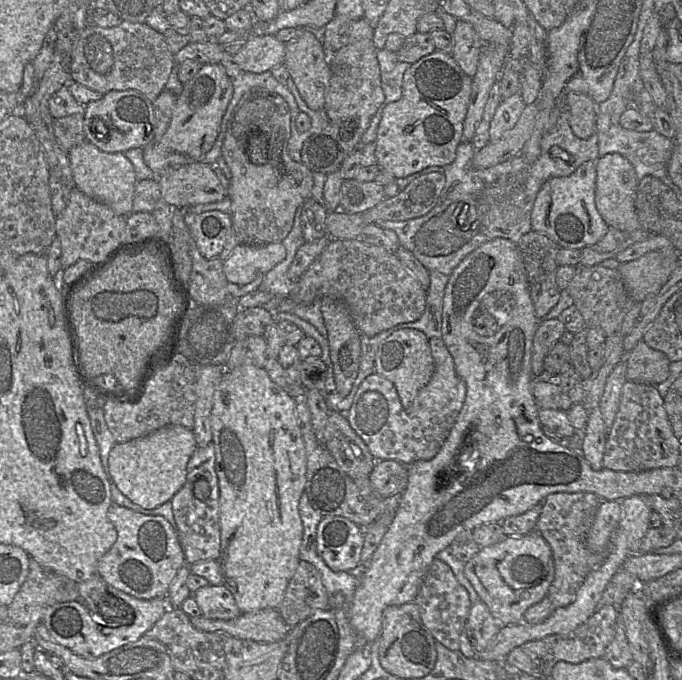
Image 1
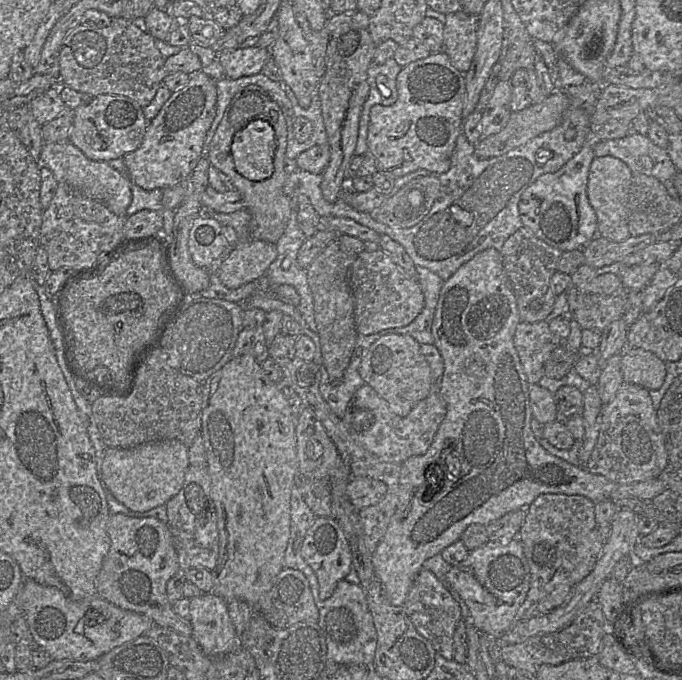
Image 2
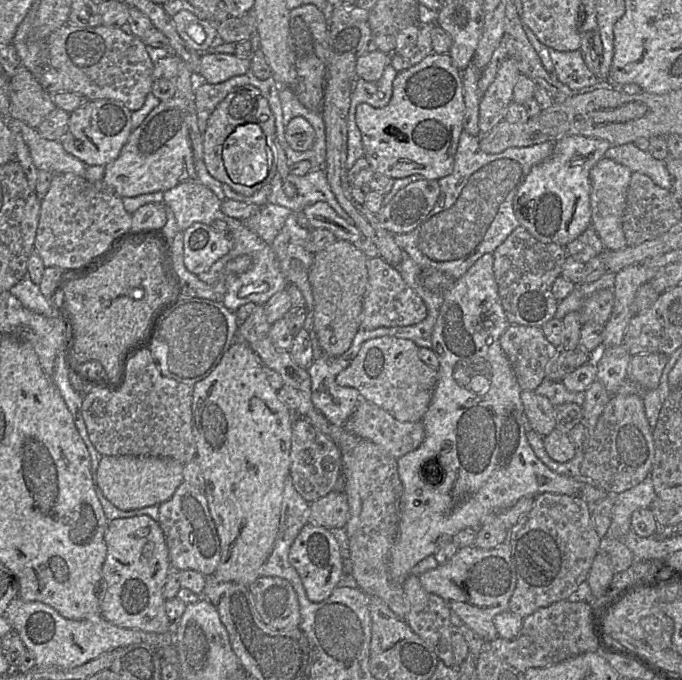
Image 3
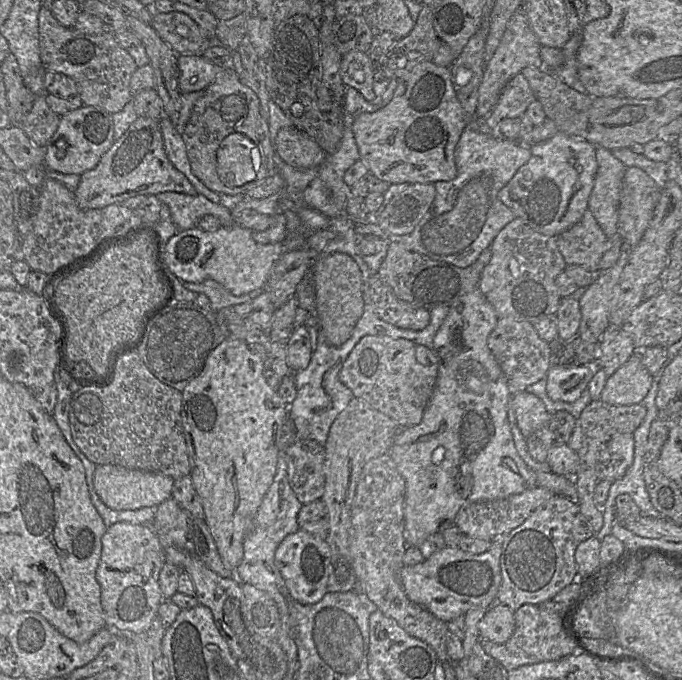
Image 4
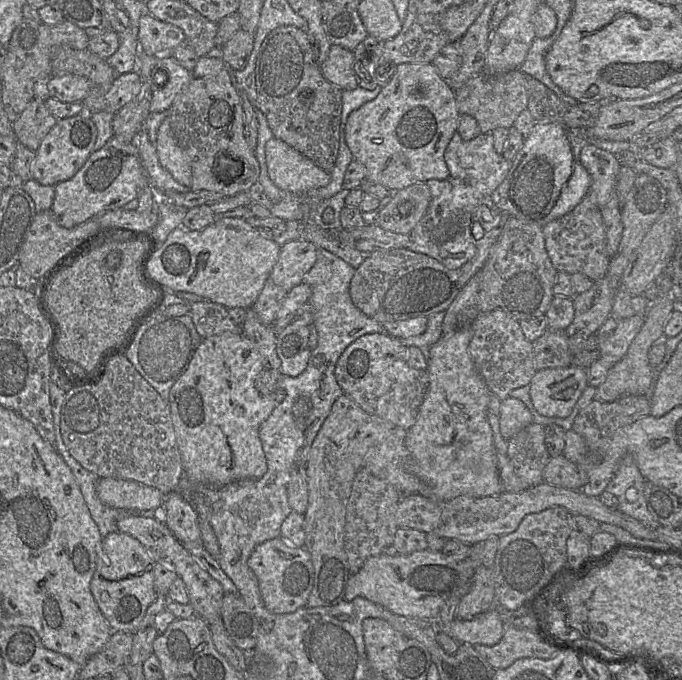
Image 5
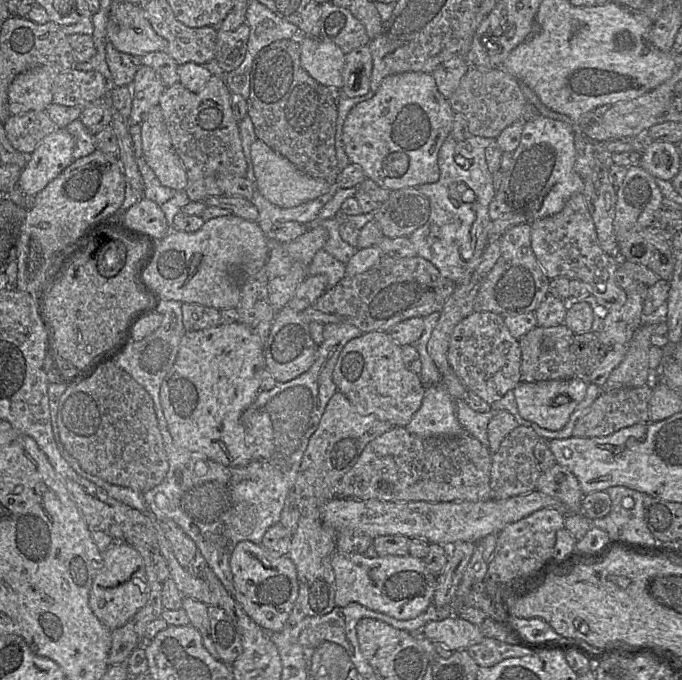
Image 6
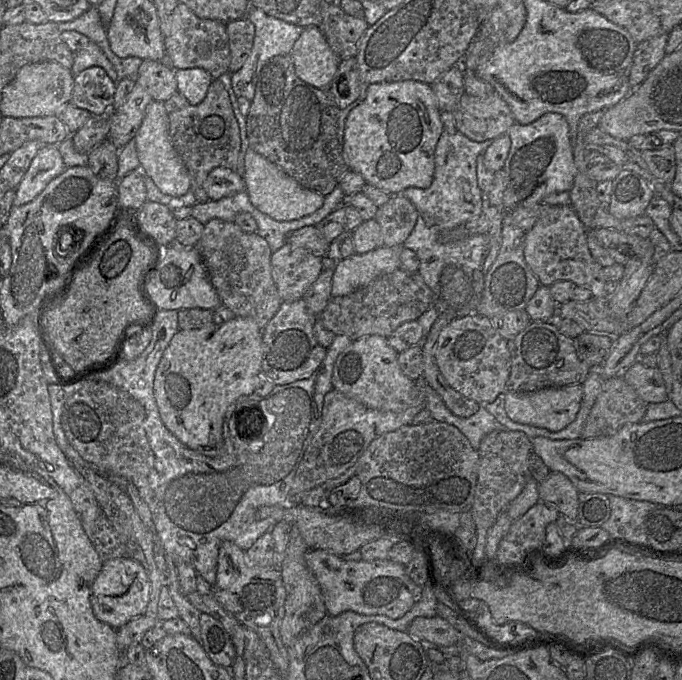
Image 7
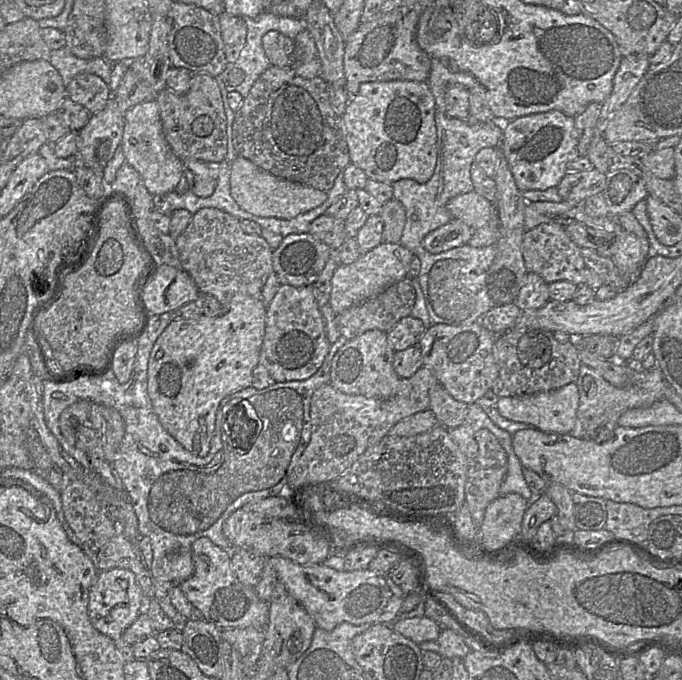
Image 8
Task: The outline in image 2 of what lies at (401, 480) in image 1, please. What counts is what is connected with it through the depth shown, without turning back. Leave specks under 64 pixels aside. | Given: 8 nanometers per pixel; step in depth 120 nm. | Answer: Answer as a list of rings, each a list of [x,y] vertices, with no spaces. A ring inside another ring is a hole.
[[[369,477],[352,478],[346,488],[350,502],[359,511],[382,501],[386,492],[384,482]]]

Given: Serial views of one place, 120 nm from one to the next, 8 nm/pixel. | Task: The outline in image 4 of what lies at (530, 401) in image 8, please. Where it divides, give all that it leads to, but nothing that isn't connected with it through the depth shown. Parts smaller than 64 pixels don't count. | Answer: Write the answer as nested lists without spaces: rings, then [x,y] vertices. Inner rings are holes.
[[[553,363],[547,372],[546,391],[553,401],[576,401],[594,375],[594,366],[565,367]]]

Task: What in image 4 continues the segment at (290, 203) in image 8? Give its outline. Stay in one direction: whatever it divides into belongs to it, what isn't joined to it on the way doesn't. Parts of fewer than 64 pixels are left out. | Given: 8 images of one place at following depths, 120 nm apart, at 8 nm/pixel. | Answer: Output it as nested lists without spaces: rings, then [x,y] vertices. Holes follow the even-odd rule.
[[[293,126],[281,129],[274,141],[275,153],[294,168],[319,167],[326,154],[309,136]]]

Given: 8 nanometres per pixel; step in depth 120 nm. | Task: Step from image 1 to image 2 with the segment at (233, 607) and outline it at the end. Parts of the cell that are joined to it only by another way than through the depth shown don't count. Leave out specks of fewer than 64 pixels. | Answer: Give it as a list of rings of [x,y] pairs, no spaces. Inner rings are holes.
[[[204,593],[191,598],[189,608],[191,636],[206,655],[222,656],[241,647],[224,598]]]

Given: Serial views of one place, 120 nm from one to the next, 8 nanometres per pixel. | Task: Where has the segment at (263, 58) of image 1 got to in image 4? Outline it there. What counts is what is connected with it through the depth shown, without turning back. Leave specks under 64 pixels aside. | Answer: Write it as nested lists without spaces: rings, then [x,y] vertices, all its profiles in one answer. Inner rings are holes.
[[[178,55],[177,63],[182,94],[205,90],[221,71],[220,67],[202,55]]]

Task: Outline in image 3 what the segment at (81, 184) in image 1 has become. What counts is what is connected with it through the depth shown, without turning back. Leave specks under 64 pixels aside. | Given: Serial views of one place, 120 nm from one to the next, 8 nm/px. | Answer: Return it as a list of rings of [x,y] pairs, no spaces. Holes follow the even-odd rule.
[[[9,119],[7,123],[14,135],[21,135],[28,146],[32,161],[38,169],[48,170],[52,173],[73,173],[84,177],[87,165],[65,151],[60,141],[43,138],[36,128],[19,120]]]

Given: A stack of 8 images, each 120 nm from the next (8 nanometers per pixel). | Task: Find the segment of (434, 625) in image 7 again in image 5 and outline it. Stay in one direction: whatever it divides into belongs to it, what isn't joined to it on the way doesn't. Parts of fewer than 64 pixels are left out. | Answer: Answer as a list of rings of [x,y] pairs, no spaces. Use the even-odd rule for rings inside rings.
[[[489,609],[471,620],[458,620],[438,626],[438,632],[452,637],[459,644],[482,644],[494,646],[501,640],[504,633],[504,622],[496,609]]]

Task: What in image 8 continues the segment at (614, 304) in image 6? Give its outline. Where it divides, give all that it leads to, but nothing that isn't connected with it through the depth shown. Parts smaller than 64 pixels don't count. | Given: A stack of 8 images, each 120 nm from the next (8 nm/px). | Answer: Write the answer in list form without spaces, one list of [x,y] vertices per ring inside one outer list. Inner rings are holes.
[[[542,223],[526,230],[522,242],[522,255],[528,272],[538,274],[547,284],[569,281],[584,285],[584,270],[587,268],[579,248],[569,237],[565,226],[558,223]]]

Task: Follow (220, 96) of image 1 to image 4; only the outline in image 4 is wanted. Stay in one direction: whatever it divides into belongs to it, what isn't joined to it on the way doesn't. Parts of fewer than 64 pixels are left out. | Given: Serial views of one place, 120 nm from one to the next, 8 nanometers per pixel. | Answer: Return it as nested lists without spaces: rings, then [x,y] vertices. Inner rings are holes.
[[[138,117],[126,132],[113,142],[99,163],[81,175],[74,194],[80,208],[101,209],[137,195],[157,195],[170,191],[198,194],[188,178],[168,159],[160,120]]]

